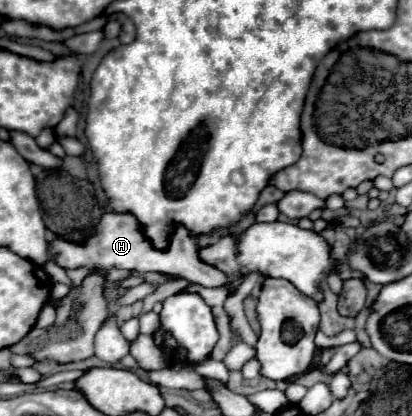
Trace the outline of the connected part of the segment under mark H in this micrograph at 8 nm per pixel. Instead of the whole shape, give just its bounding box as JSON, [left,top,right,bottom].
[48,213,230,287]

